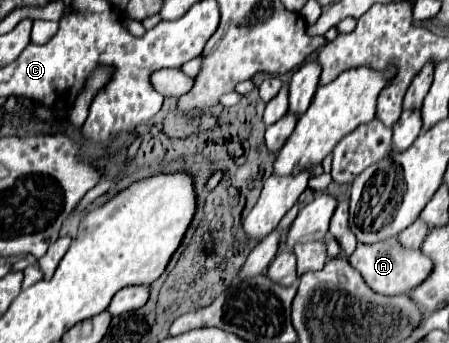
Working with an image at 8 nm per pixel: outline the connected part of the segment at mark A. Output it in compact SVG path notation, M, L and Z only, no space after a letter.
M396 236L380 240L376 244L358 244L354 254L350 256L350 266L362 274L362 278L374 292L384 296L406 294L408 290L412 292L432 274L432 260L424 256L422 250L408 250L400 246Z

